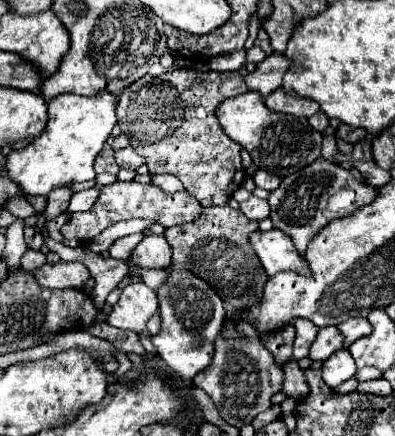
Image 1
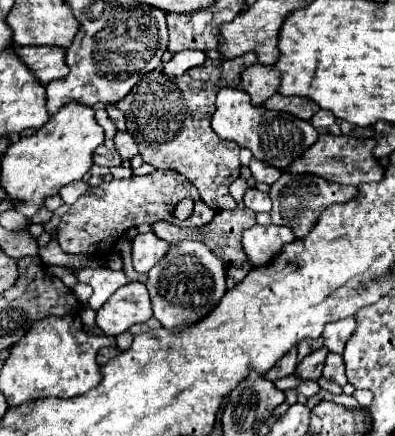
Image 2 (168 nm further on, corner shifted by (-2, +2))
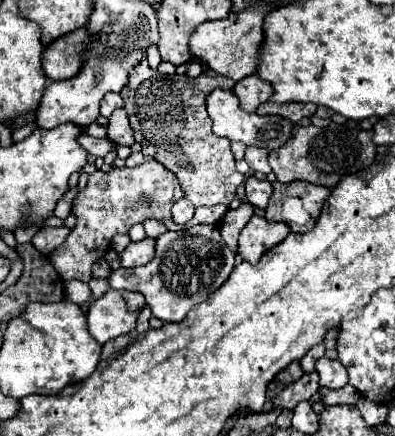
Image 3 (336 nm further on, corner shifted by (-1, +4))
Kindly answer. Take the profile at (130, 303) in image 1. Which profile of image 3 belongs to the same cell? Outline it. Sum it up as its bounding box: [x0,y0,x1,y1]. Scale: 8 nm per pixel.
[87,291,145,345]

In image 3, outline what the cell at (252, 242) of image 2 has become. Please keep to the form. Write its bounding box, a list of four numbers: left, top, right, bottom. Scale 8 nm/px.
[239,215,289,265]

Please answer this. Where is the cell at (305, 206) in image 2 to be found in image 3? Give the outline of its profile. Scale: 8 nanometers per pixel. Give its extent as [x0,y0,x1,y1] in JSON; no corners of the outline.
[265,181,331,233]

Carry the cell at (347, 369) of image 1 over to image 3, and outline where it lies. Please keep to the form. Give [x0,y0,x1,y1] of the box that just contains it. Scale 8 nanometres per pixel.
[315,357,347,389]

